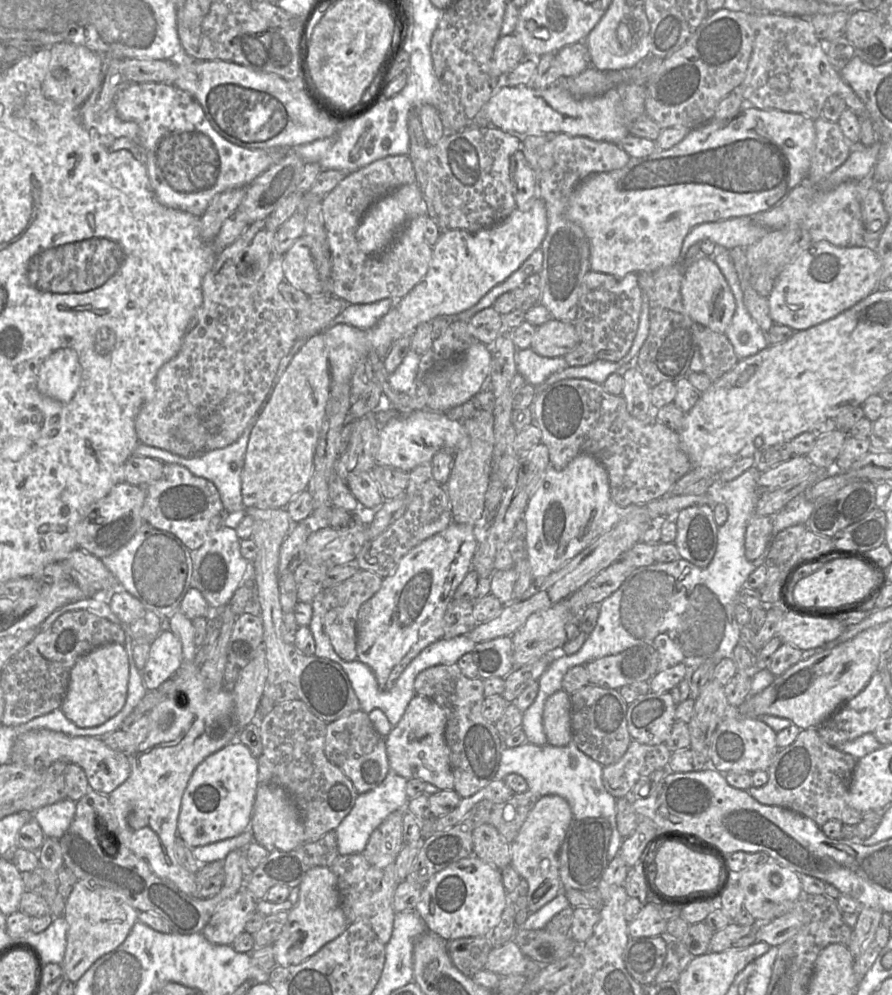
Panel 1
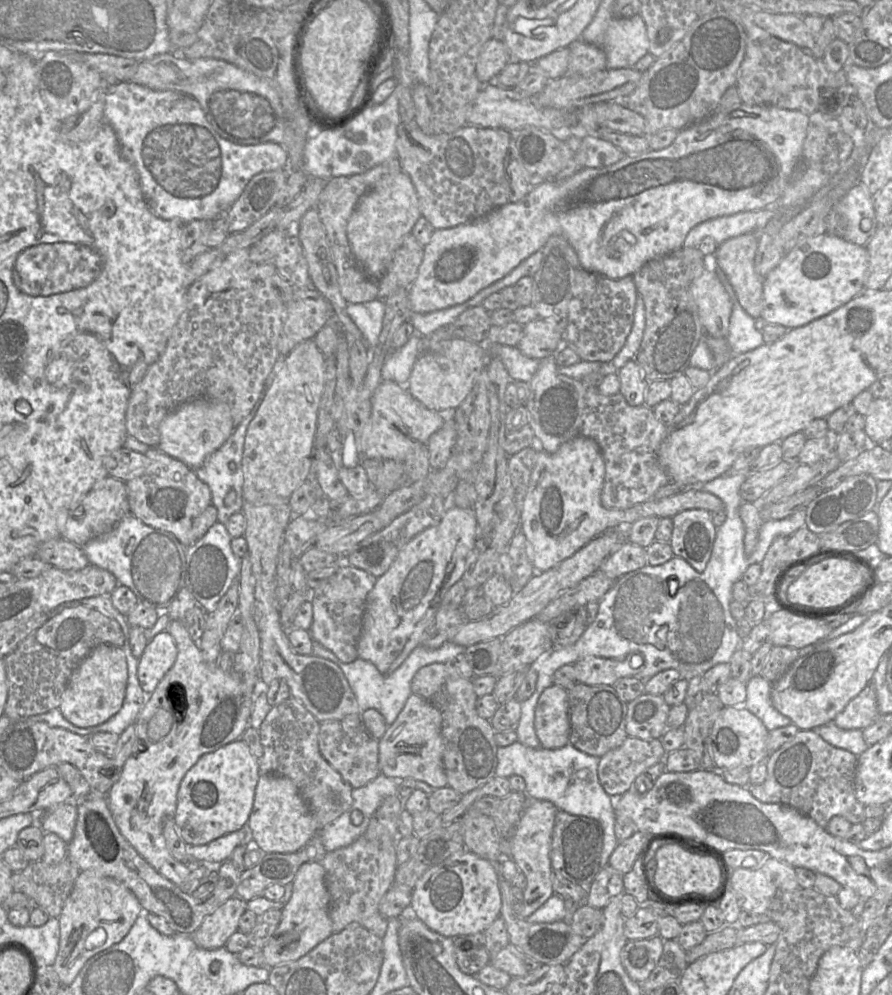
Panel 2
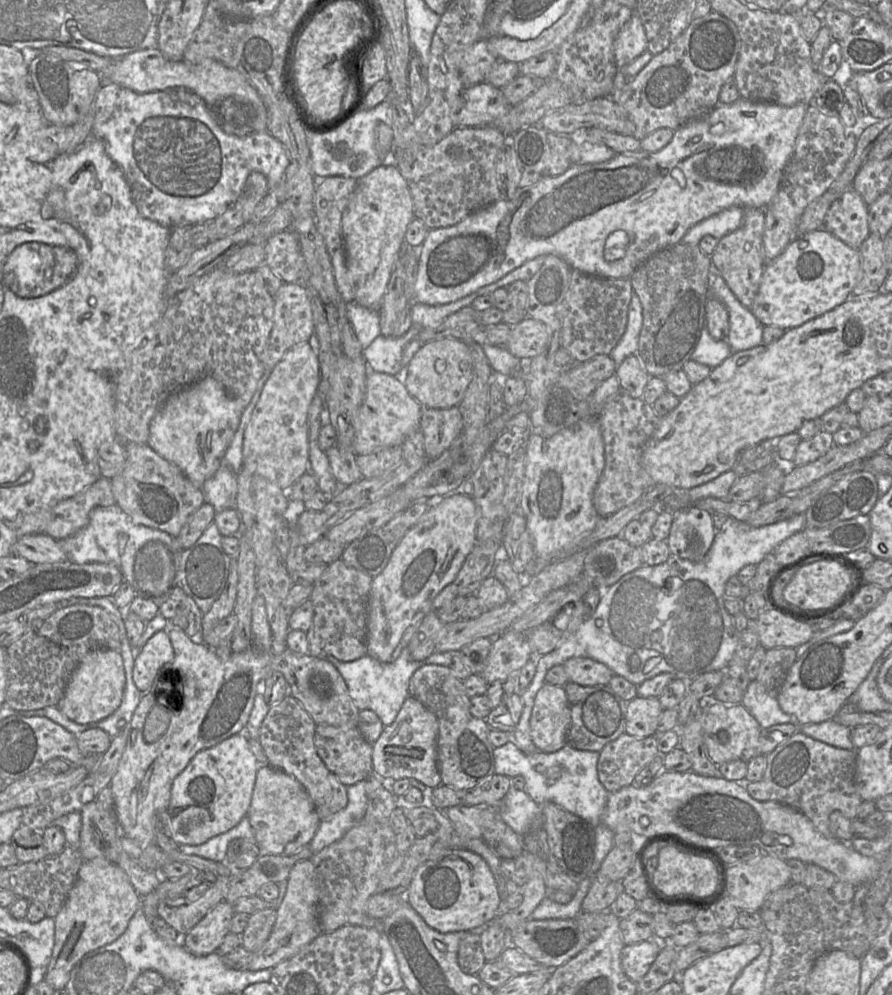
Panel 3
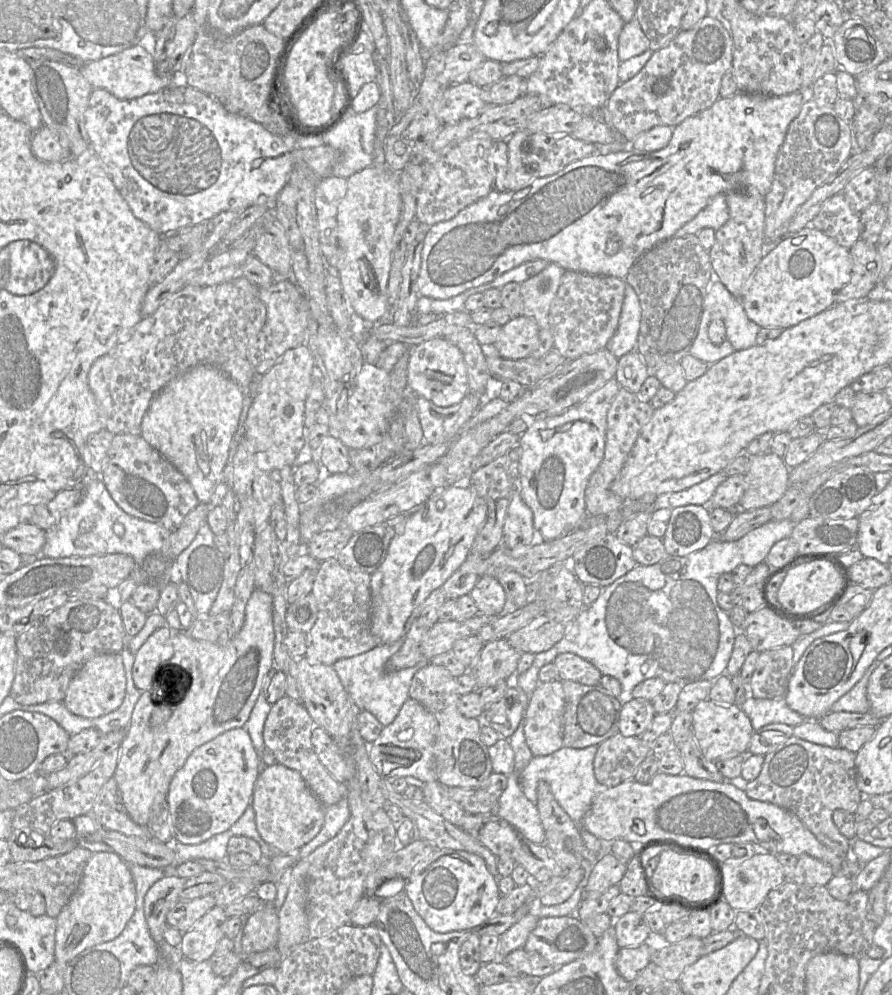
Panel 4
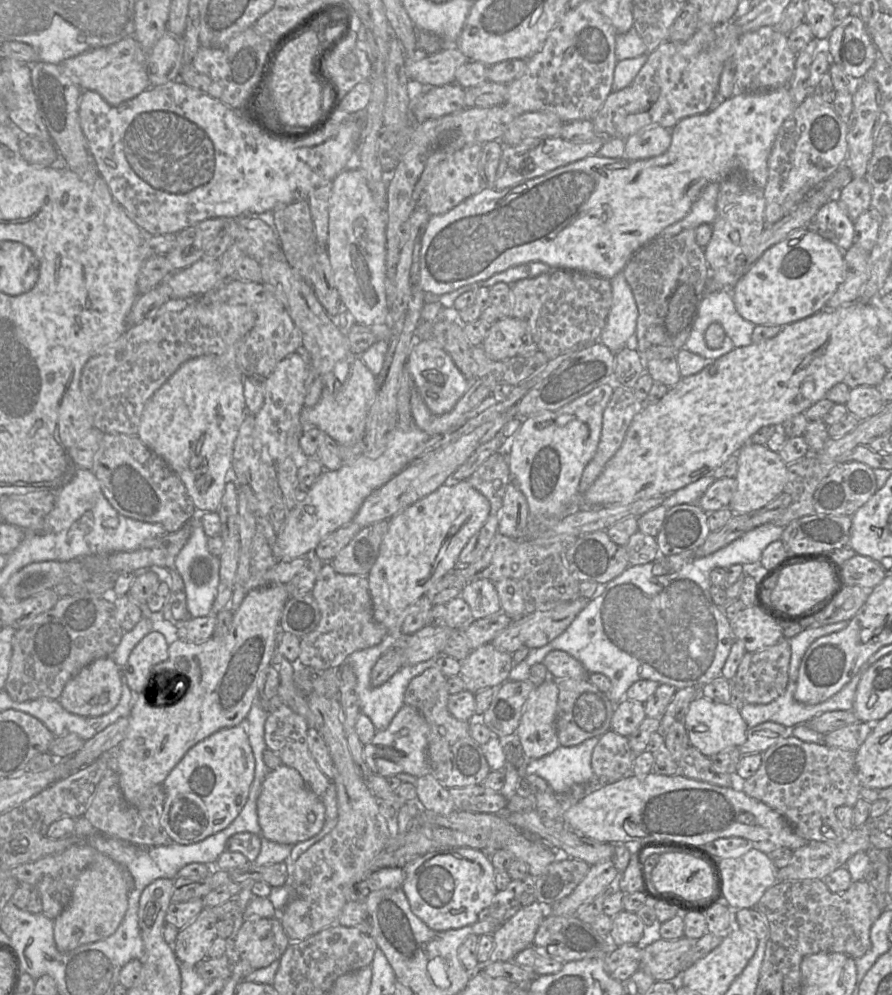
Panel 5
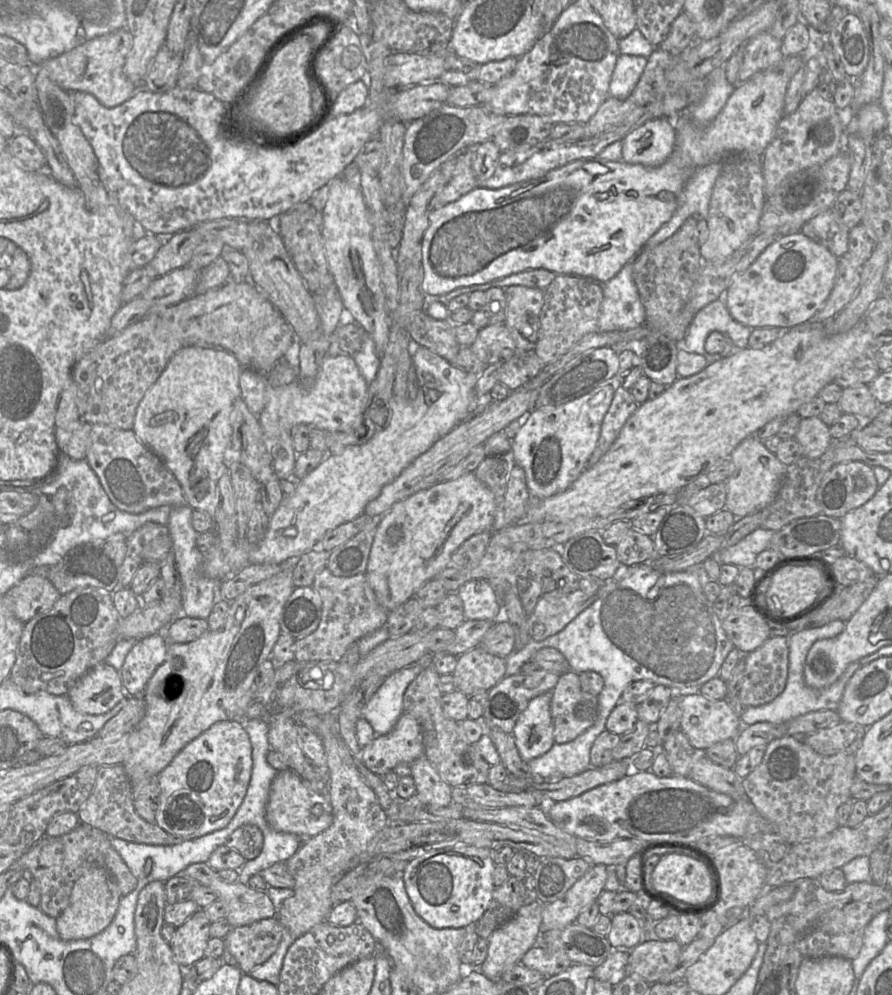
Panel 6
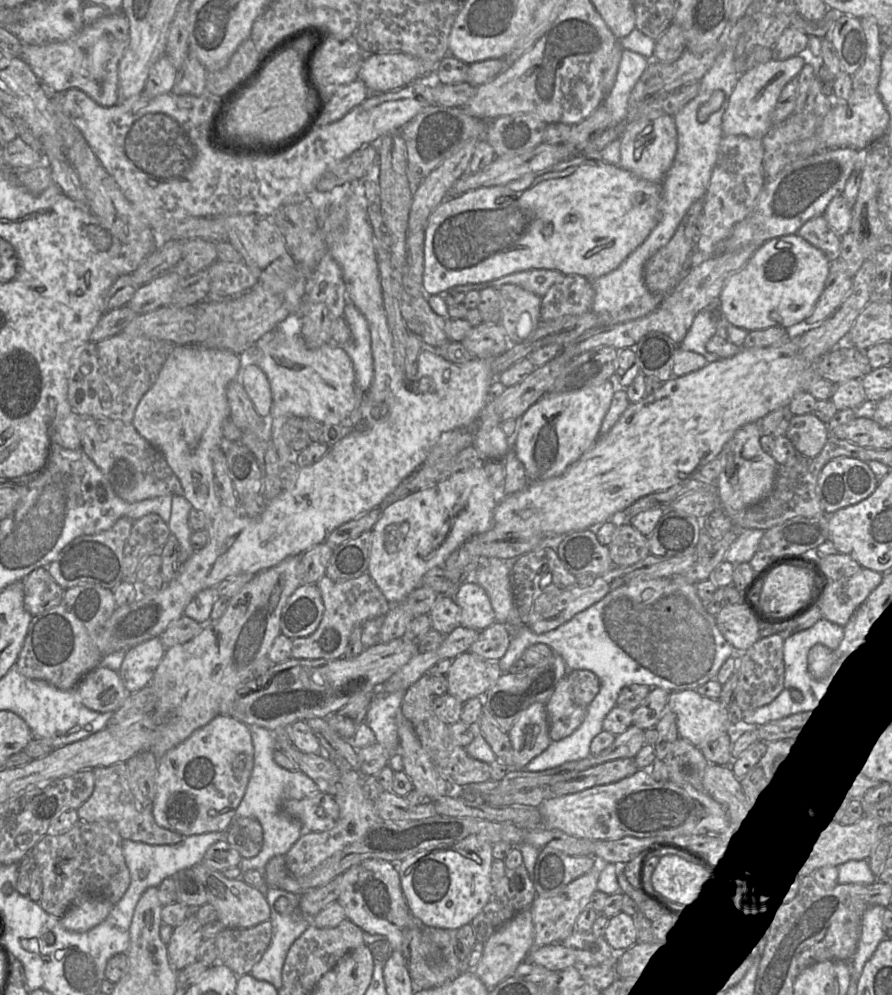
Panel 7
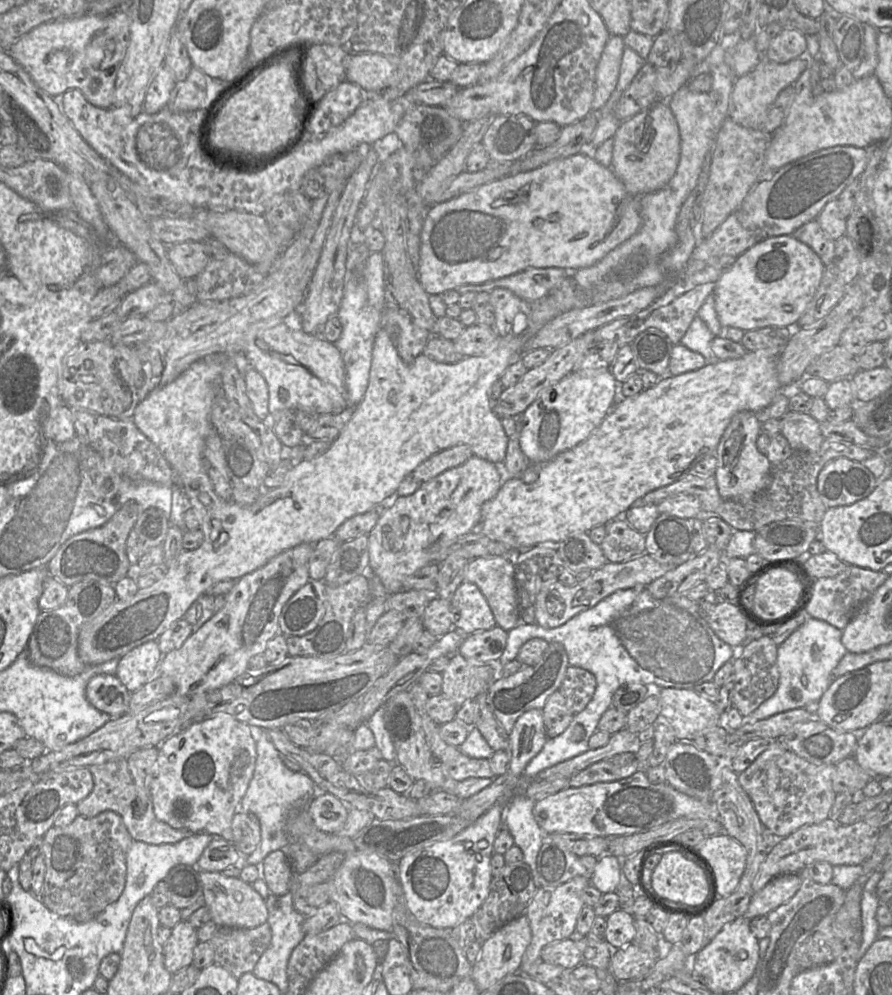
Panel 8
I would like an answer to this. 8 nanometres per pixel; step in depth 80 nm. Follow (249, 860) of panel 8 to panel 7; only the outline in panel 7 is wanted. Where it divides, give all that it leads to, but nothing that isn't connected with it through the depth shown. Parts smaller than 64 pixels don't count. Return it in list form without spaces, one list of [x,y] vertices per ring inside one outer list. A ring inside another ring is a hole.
[[[256,725],[249,726],[249,729],[254,746],[254,766],[244,797],[236,810],[235,819],[256,818],[262,826],[263,846],[257,856],[242,859],[239,865],[242,873],[249,870],[263,871],[271,858],[285,856],[301,836],[309,833],[298,819],[288,816],[282,810],[282,803],[287,800],[302,800],[320,792],[317,784],[305,773],[300,770],[286,770],[275,762],[273,754],[278,747],[273,732]]]

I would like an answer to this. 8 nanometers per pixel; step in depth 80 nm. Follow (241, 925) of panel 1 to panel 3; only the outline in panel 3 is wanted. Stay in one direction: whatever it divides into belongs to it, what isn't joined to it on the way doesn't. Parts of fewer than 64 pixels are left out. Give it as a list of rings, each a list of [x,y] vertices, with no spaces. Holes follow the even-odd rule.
[[[222,901],[214,906],[190,931],[178,935],[178,942],[195,956],[217,952],[224,937],[230,933],[233,905]]]

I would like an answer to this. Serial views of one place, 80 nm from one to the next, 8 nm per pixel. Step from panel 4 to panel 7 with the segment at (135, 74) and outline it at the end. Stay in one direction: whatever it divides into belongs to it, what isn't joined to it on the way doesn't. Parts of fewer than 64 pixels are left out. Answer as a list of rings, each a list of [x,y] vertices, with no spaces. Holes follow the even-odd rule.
[[[122,12],[104,16],[85,26],[74,38],[41,45],[23,44],[20,57],[27,62],[41,83],[52,95],[62,95],[77,88],[103,107],[116,105],[121,97],[118,90],[118,67],[130,40],[129,21]]]

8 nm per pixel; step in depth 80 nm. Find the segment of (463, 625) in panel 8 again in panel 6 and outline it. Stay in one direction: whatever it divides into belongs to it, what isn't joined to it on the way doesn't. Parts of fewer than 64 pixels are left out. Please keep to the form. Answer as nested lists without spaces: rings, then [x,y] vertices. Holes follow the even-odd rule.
[[[468,581],[455,593],[463,603],[465,620],[497,621],[502,617],[502,606],[488,581]]]

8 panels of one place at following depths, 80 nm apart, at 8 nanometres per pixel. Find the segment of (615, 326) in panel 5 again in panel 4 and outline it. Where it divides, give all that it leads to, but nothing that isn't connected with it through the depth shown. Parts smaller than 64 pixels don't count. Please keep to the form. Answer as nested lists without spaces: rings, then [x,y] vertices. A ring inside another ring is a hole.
[[[626,283],[624,301],[615,334],[606,348],[619,359],[634,351],[641,322],[641,305],[635,290]]]

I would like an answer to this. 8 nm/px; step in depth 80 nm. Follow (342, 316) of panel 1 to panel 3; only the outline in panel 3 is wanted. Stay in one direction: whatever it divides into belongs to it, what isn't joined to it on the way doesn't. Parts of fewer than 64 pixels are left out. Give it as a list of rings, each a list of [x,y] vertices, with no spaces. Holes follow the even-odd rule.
[[[351,302],[346,304],[346,313],[362,348],[367,348],[381,334],[379,310]]]

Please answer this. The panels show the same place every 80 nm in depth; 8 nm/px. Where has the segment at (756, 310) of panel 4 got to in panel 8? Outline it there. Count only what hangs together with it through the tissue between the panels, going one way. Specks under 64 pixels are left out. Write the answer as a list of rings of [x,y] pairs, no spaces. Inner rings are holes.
[[[793,235],[770,237],[740,255],[718,280],[713,295],[720,324],[751,331],[796,323],[812,300],[825,266]]]

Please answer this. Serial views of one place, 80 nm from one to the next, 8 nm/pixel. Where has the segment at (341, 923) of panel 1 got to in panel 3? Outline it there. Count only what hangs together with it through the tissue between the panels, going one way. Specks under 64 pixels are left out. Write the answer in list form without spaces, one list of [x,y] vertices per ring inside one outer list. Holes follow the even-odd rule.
[[[310,859],[297,862],[287,879],[286,895],[277,909],[277,920],[266,943],[252,953],[247,970],[272,969],[280,962],[296,955],[305,945],[322,934],[318,916],[318,888],[316,871]]]

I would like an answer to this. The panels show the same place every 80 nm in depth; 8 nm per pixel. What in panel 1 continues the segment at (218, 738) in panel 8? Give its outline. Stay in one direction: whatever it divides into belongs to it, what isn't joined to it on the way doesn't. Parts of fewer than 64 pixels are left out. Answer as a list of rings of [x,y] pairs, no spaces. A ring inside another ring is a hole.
[[[241,741],[230,742],[206,757],[184,790],[178,817],[178,836],[190,848],[232,838],[250,828],[258,787],[258,760]]]

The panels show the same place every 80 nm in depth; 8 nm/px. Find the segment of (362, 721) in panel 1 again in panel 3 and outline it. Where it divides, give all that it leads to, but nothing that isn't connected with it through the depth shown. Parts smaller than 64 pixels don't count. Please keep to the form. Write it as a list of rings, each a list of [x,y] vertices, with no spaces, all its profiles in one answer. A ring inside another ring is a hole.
[[[319,724],[316,726],[314,743],[318,755],[326,767],[346,787],[354,785],[375,774],[372,762],[372,744],[363,737],[357,726],[341,728]]]

